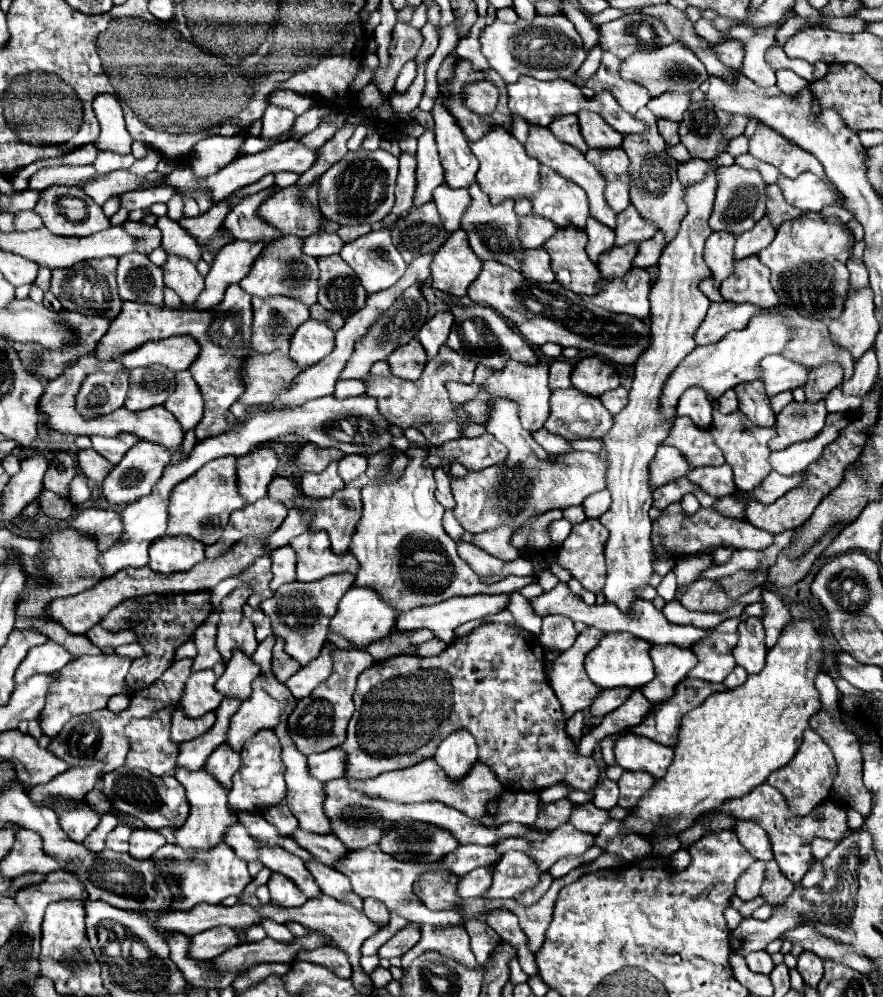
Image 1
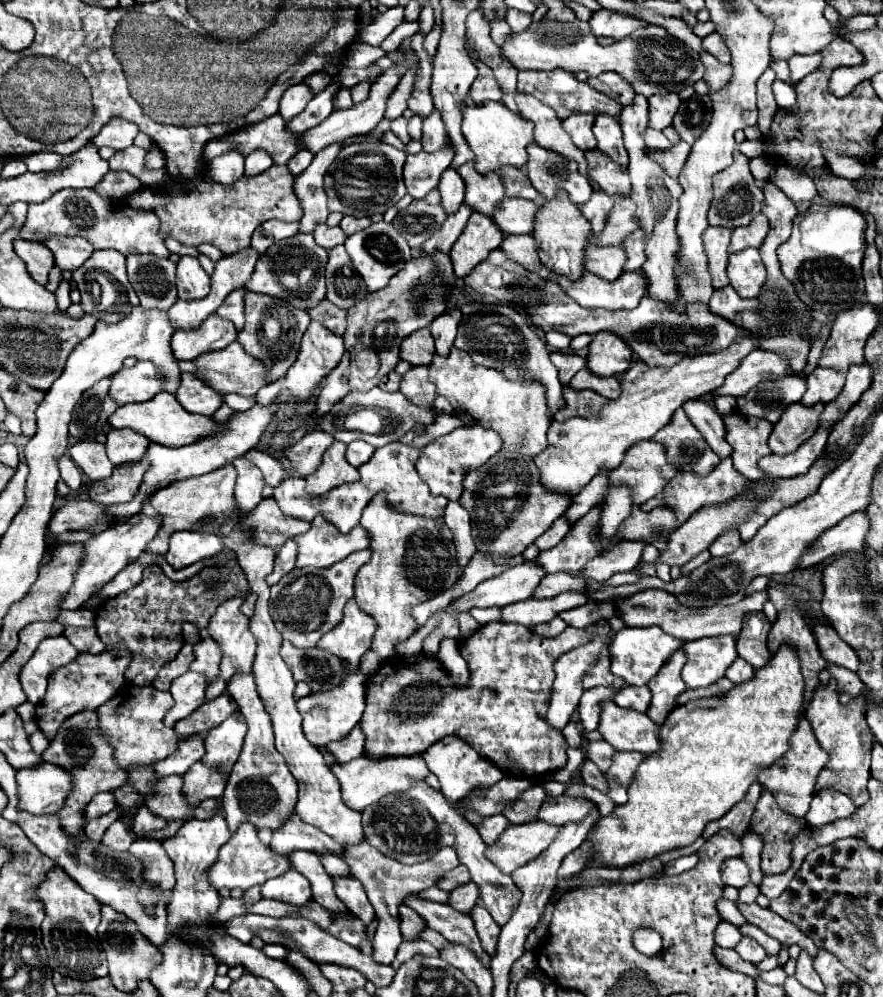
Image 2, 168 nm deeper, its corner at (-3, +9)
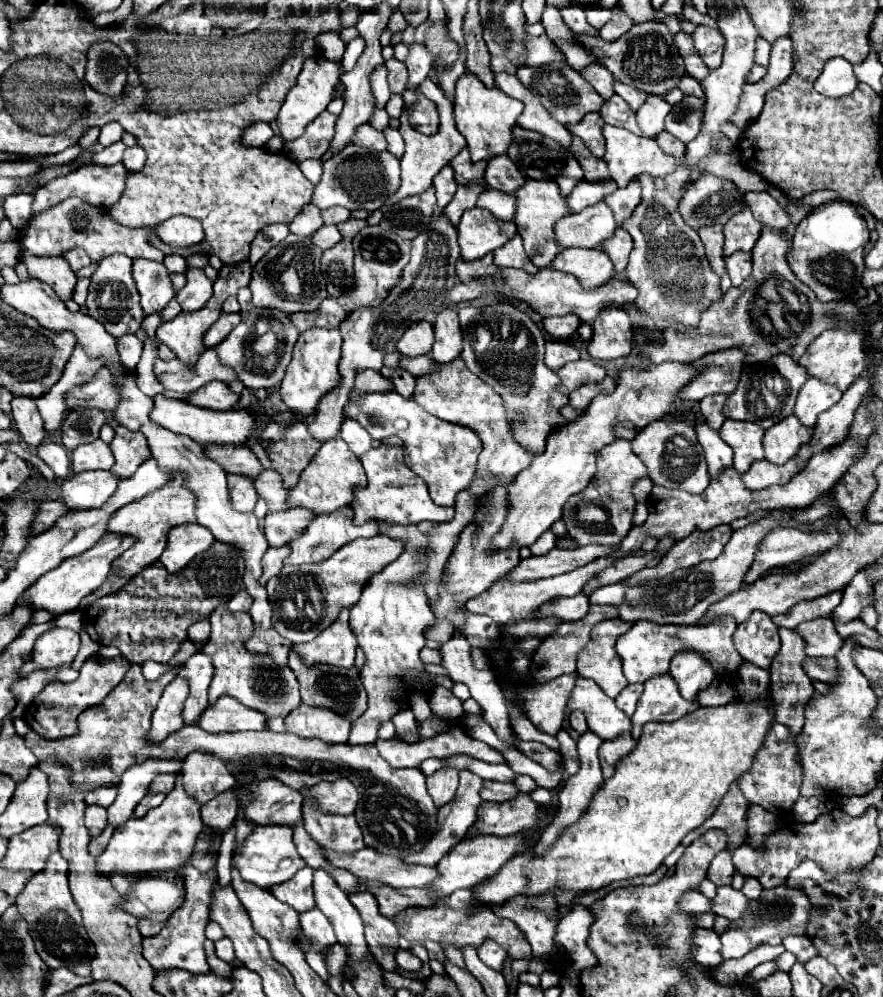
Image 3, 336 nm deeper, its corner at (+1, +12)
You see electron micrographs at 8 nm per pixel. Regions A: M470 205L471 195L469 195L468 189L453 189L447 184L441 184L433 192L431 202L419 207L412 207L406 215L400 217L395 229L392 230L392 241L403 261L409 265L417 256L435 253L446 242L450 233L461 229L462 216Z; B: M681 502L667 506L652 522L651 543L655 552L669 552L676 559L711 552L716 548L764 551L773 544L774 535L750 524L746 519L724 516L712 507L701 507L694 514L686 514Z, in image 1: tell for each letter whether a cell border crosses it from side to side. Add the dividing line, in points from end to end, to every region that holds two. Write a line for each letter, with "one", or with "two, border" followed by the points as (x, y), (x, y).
A: two, border (431, 201), (436, 206), (440, 222), (448, 234)
B: one

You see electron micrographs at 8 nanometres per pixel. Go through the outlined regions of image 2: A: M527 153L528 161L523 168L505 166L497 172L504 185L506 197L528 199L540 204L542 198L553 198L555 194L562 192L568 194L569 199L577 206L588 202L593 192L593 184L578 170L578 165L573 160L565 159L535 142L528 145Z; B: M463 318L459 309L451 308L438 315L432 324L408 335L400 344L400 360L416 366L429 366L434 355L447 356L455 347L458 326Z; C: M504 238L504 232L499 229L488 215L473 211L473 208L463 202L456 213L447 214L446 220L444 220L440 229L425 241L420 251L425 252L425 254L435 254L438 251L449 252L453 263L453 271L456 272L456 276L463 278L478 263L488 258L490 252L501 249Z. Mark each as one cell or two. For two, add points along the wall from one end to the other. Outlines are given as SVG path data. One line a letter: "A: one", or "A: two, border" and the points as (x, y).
A: two, border (524, 167), (531, 185), (542, 197)
B: two, border (427, 327), (434, 339), (436, 353)
C: two, border (473, 211), (467, 218), (465, 227), (449, 251)

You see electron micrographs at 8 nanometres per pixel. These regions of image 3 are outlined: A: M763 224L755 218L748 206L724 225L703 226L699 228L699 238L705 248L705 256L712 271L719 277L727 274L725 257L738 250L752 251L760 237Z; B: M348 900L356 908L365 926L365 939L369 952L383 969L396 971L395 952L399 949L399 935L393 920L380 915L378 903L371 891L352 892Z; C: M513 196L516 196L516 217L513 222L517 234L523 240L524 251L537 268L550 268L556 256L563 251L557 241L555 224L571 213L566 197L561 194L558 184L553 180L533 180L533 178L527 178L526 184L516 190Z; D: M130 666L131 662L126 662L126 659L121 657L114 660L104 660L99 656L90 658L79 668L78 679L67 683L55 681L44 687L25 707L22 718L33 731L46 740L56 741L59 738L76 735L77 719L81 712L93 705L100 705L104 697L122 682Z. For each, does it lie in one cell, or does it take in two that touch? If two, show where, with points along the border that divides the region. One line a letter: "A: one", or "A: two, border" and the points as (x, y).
A: two, border (723, 225), (724, 241), (722, 255), (724, 257)
B: one
C: one
D: one

